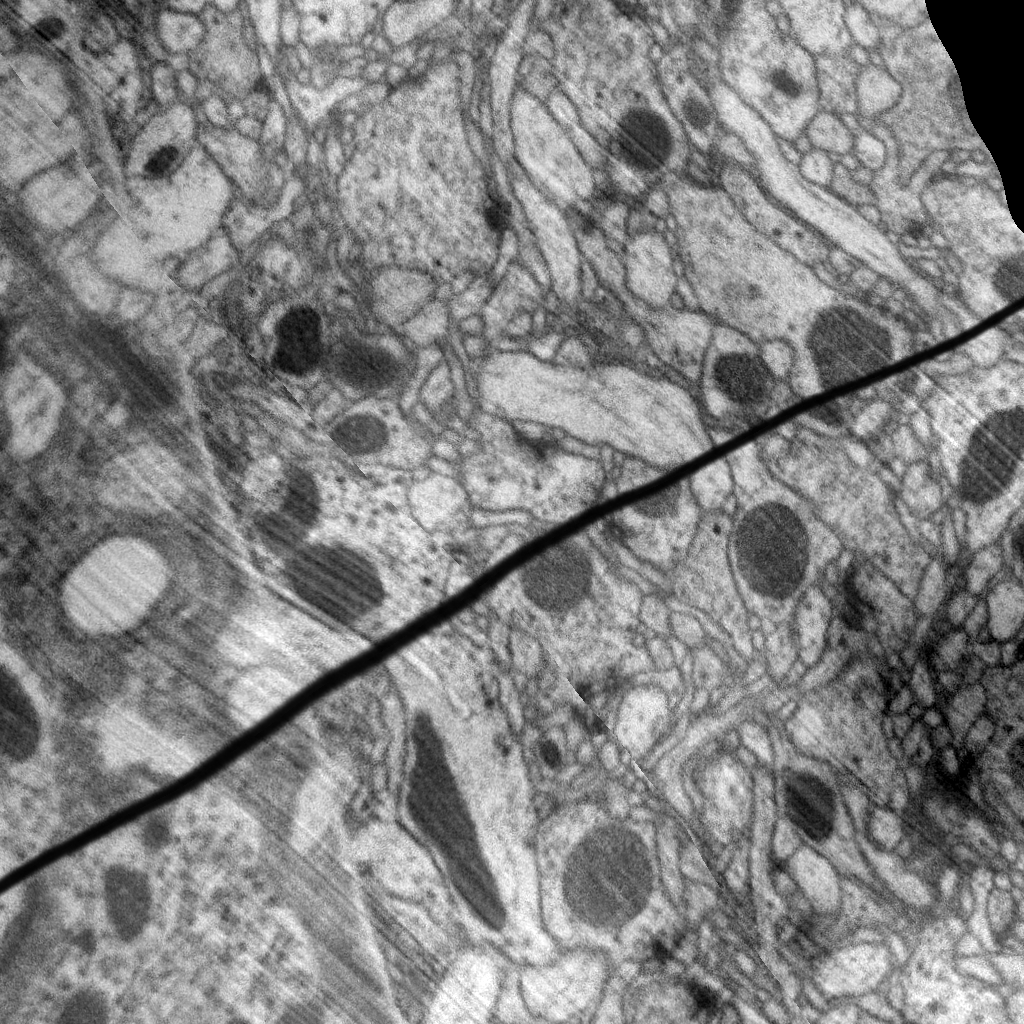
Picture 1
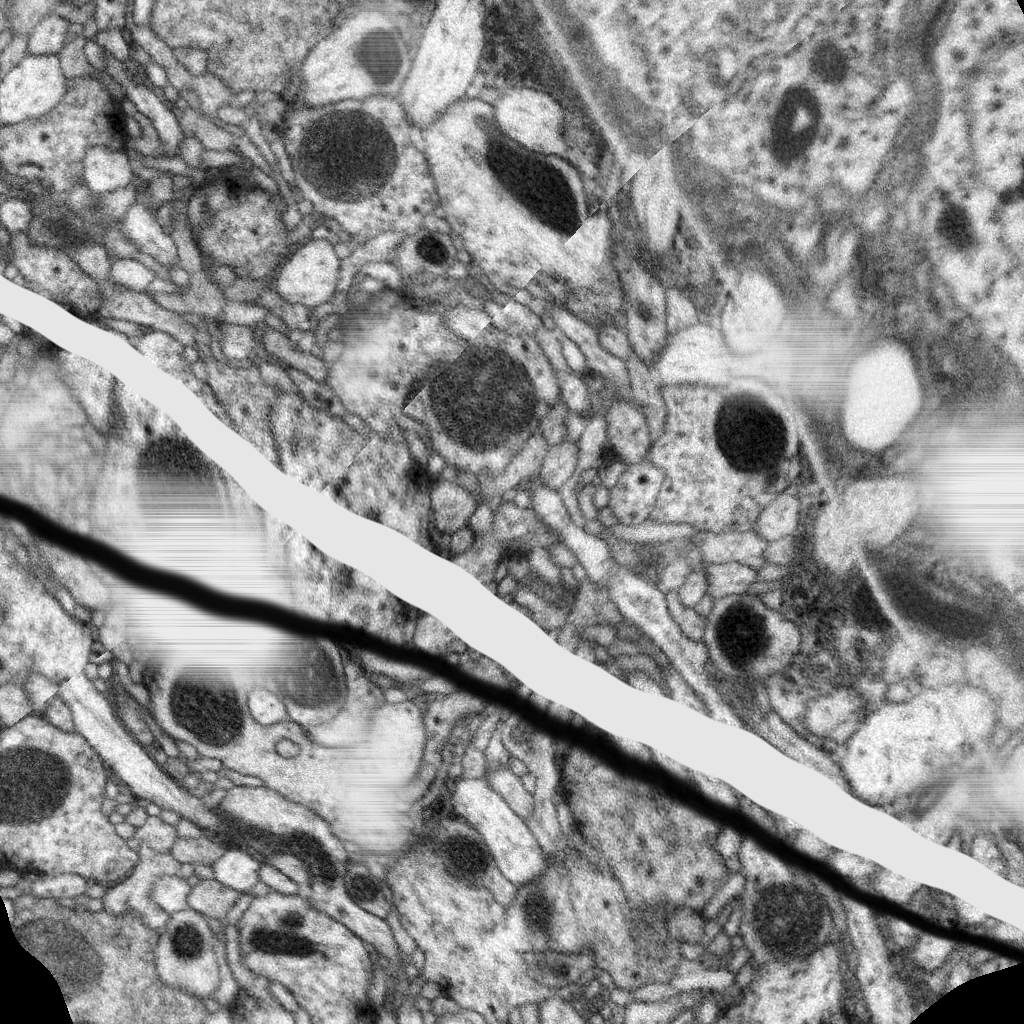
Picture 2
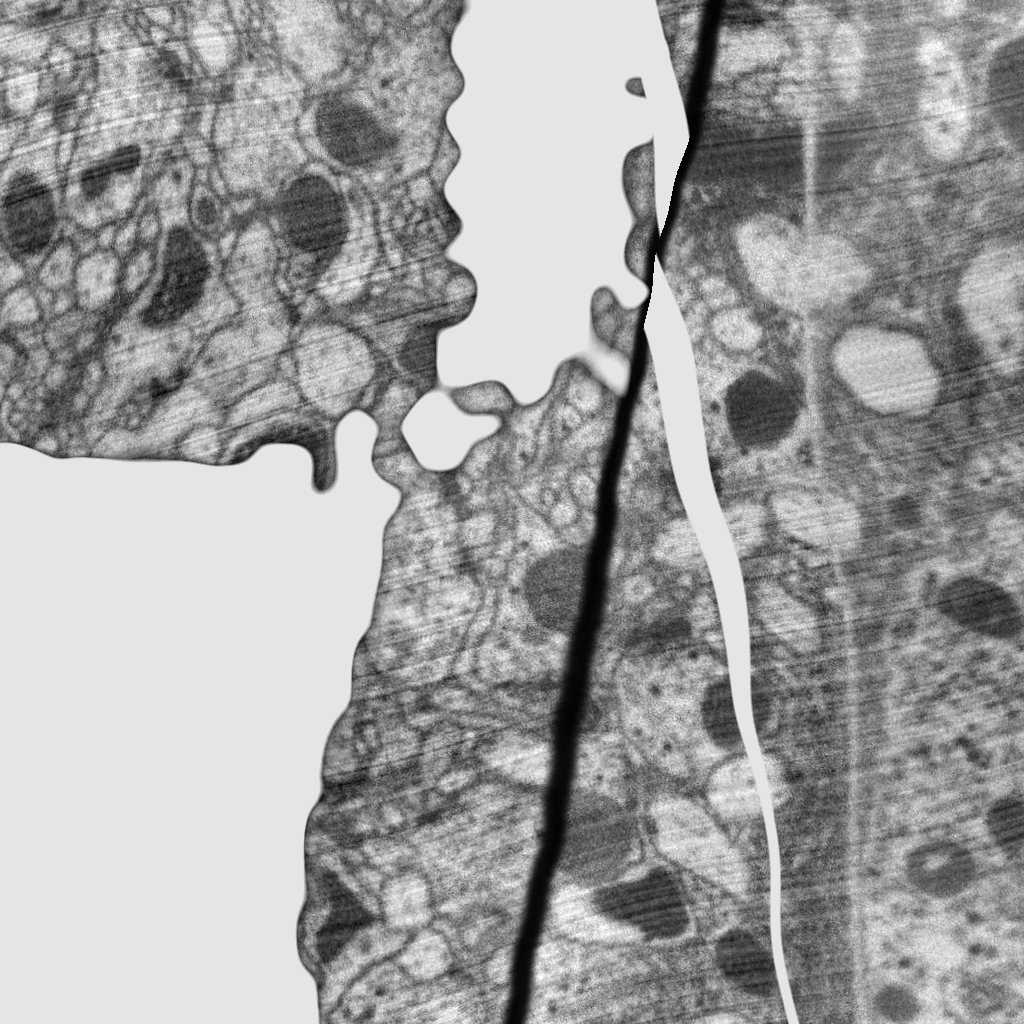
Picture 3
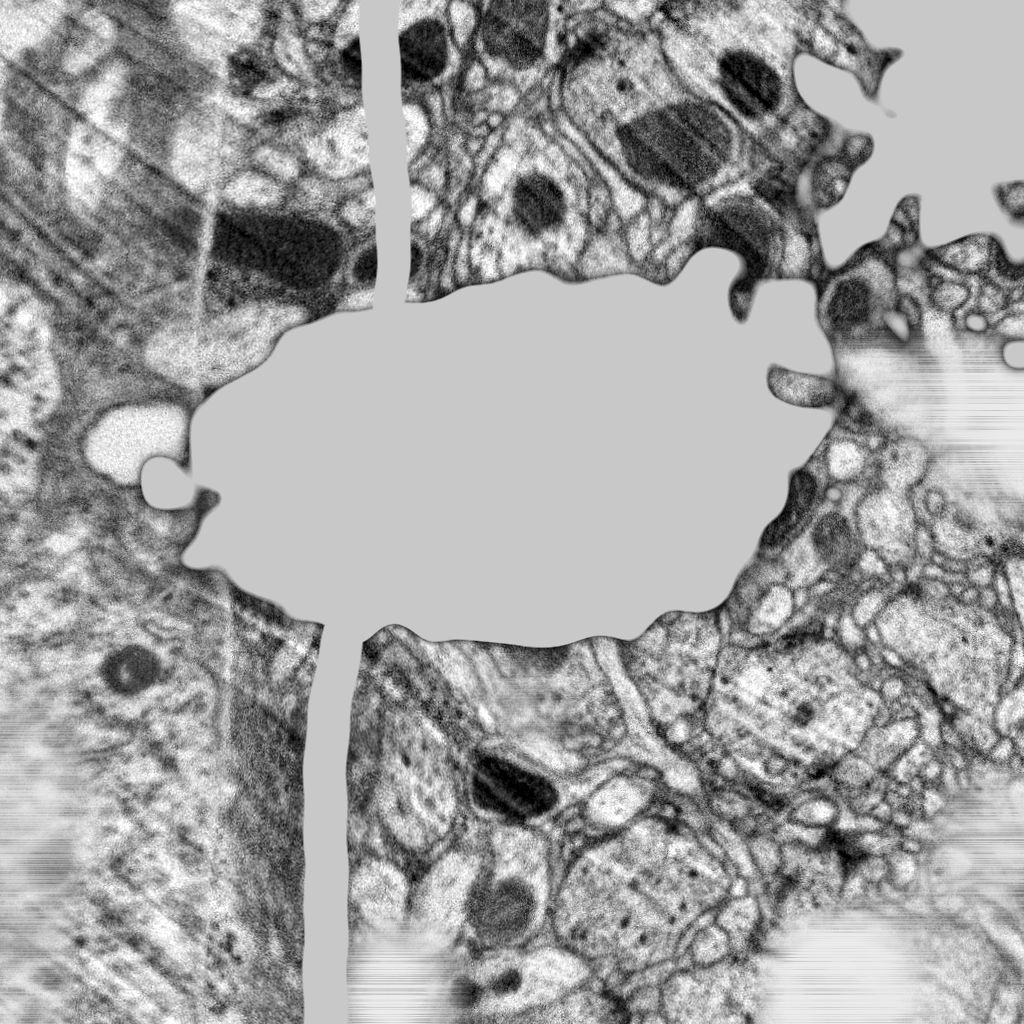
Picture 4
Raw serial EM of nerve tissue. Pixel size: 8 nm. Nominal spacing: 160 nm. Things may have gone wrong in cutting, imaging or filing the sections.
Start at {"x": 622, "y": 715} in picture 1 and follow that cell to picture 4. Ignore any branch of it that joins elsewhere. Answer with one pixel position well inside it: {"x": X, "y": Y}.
{"x": 615, "y": 805}

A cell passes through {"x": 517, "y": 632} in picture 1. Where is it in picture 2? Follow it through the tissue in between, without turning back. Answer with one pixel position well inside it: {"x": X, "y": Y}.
{"x": 472, "y": 325}

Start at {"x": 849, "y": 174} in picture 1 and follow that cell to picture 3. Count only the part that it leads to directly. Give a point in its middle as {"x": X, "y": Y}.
{"x": 60, "y": 333}

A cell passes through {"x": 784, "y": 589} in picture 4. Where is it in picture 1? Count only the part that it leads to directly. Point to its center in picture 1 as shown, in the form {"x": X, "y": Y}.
{"x": 713, "y": 483}

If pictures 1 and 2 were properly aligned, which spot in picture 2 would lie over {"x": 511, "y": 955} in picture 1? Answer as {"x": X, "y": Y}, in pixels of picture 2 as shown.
{"x": 427, "y": 66}

